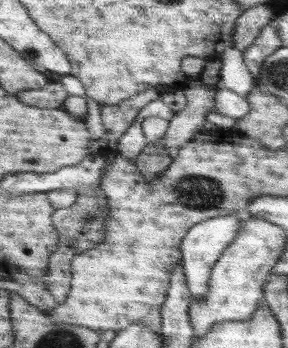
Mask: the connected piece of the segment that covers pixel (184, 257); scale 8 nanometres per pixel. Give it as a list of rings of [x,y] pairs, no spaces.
[[[223,215],[214,219],[207,219],[202,223],[197,223],[183,237],[180,245],[180,261],[183,262],[183,272],[185,272],[185,281],[189,288],[190,298],[202,299],[208,292],[208,281],[211,268],[219,259],[221,252],[237,237],[237,231],[241,229],[240,215]]]

